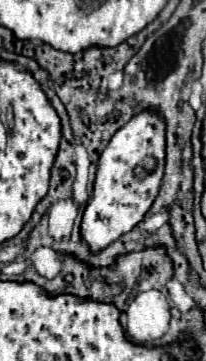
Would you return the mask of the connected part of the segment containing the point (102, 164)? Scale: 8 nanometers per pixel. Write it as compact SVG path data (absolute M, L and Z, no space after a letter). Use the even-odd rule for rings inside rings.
M143 110L117 130L103 150L97 166L95 190L85 206L81 224L81 236L93 252L103 250L107 244L129 232L151 208L165 170L165 130L167 124L155 110ZM137 166L143 168L141 174L135 174Z

